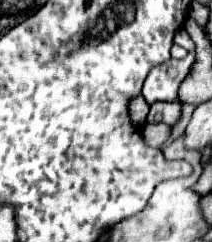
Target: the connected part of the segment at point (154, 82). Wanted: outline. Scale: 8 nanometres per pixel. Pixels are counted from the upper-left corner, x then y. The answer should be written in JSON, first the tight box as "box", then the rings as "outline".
{"box":[142,51,194,105],"outline":[[[190,51],[184,59],[168,59],[162,65],[156,65],[142,87],[142,97],[148,105],[154,101],[176,101],[178,87],[188,75],[188,69],[194,61],[194,53]]]}

